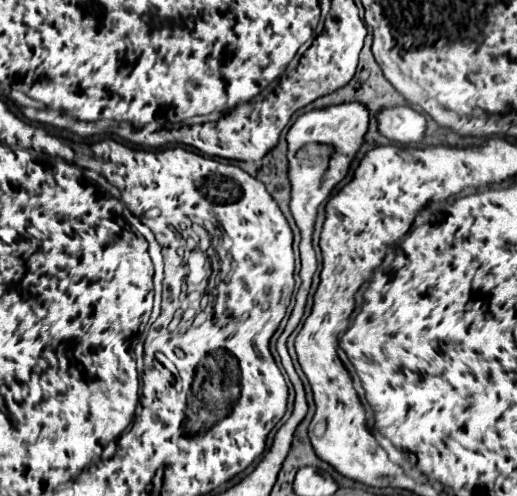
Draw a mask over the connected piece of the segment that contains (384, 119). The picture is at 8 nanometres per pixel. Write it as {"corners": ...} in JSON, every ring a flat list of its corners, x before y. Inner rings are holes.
{"corners":[[396,106,378,114,378,130,388,140,400,144,418,144,424,140,426,120,410,106]]}

